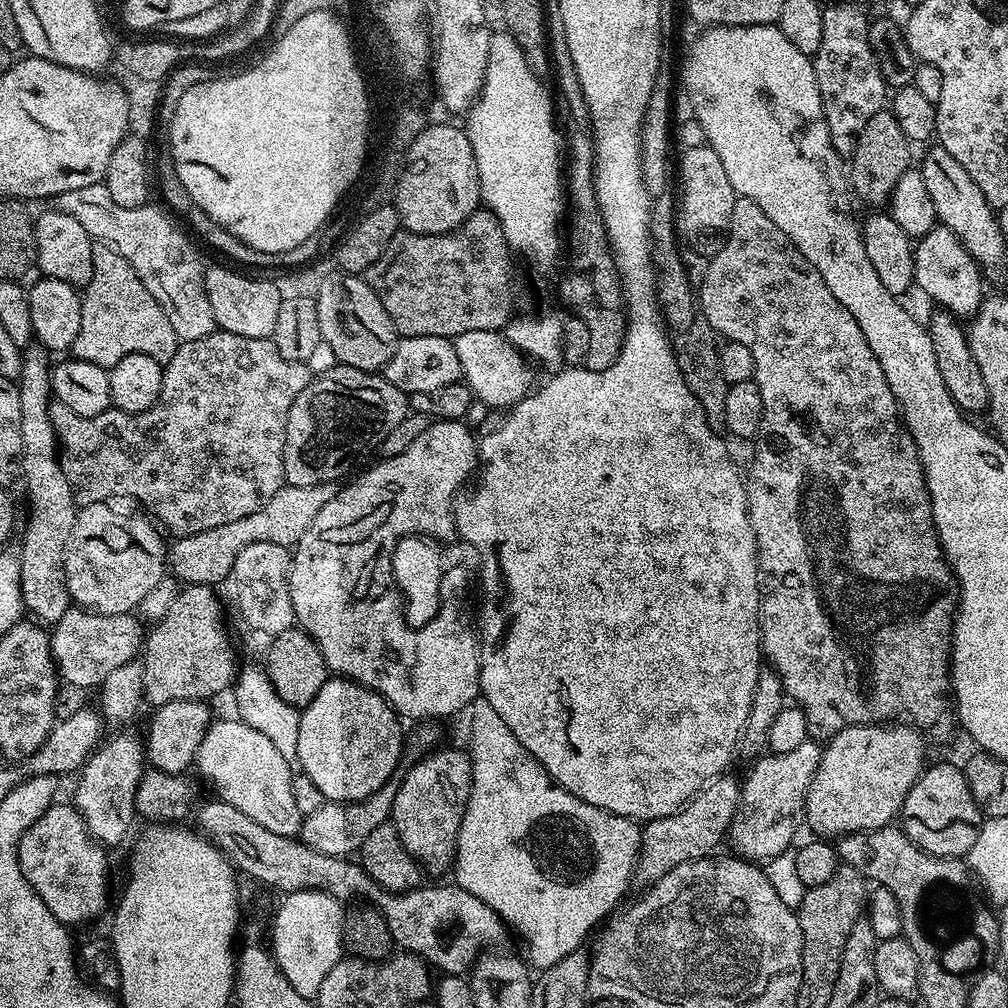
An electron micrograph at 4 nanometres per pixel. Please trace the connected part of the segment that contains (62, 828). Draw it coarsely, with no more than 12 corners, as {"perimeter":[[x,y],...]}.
{"perimeter":[[71,803],[20,839],[20,869],[66,926],[108,904],[105,849]]}

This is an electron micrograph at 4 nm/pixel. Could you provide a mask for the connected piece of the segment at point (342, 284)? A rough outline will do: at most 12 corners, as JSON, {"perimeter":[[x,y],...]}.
{"perimeter":[[333,271],[314,292],[337,361],[383,369],[398,333],[367,279]]}

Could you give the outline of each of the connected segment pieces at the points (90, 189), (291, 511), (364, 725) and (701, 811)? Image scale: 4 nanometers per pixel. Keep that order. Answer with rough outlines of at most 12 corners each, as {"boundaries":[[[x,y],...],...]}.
{"boundaries":[[[103,182],[51,197],[134,266],[177,341],[217,331],[197,245]],[[285,483],[235,522],[173,539],[181,585],[220,586],[254,542],[287,549],[316,521],[335,483]],[[330,678],[300,712],[295,763],[349,804],[397,775],[402,720]],[[721,774],[674,814],[647,821],[635,883],[707,860],[740,805]]]}

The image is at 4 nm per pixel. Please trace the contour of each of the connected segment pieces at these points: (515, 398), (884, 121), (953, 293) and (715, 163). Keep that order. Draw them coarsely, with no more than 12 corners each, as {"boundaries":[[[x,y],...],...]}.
{"boundaries":[[[466,330],[452,345],[463,383],[489,410],[533,387],[503,331]],[[891,110],[874,114],[850,158],[855,199],[891,201],[913,167]],[[950,229],[915,241],[914,281],[941,309],[975,316],[982,269]],[[707,143],[684,148],[680,228],[697,252],[725,242],[737,194]]]}

